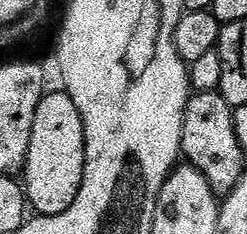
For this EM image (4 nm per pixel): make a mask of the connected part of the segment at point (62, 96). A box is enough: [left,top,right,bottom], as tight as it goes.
[25,92,85,216]

